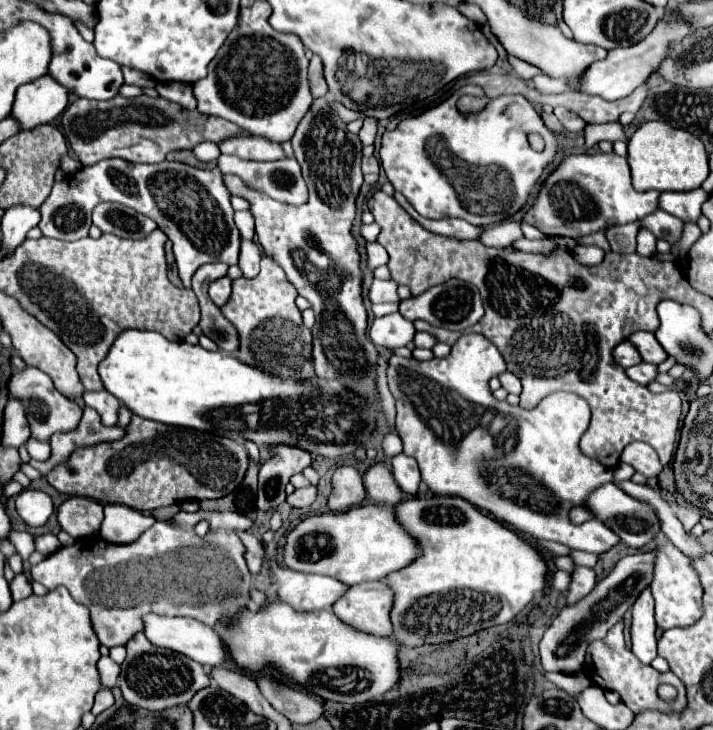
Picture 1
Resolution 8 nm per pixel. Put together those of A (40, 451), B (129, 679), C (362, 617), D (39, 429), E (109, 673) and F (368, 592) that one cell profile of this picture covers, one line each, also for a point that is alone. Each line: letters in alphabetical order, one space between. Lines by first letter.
A
B
C F
D
E

